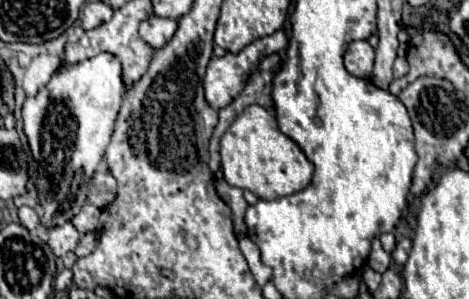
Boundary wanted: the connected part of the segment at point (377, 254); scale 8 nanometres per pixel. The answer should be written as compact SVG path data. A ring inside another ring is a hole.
M378 237L372 241L372 249L368 265L375 271L383 274L391 265L391 256L383 250Z

